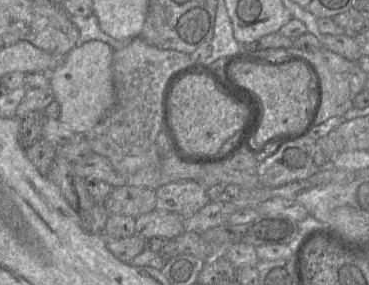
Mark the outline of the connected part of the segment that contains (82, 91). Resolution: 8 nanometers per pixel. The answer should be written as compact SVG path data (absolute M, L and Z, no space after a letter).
M90 40L74 47L49 73L54 99L61 106L59 120L77 134L85 134L92 129L114 105L113 53L114 49L107 43Z

